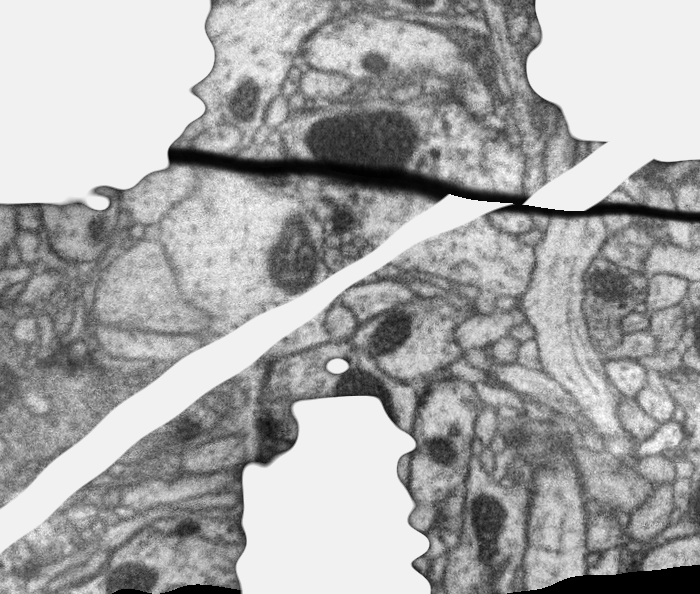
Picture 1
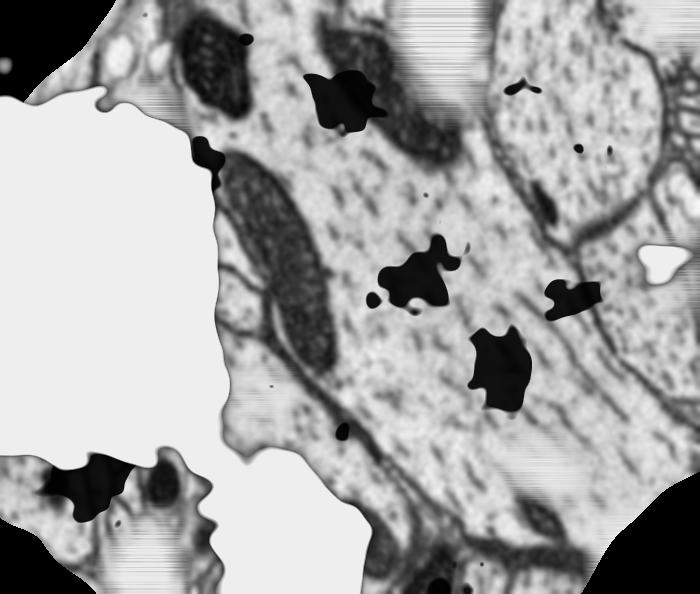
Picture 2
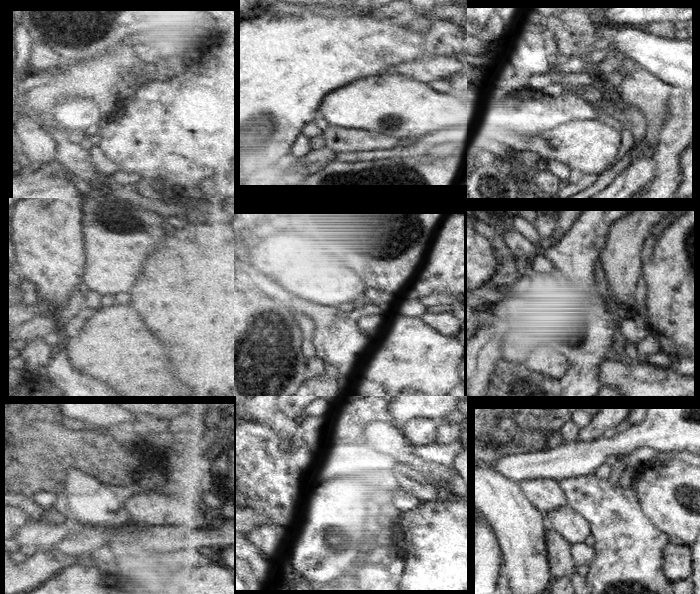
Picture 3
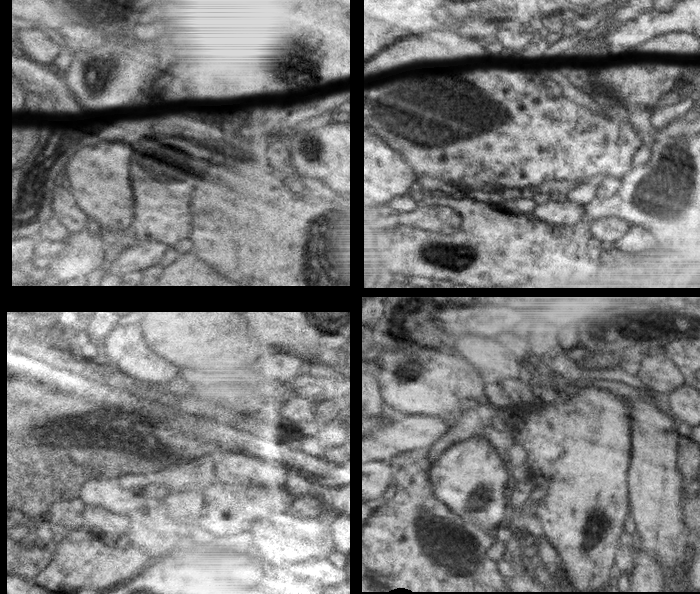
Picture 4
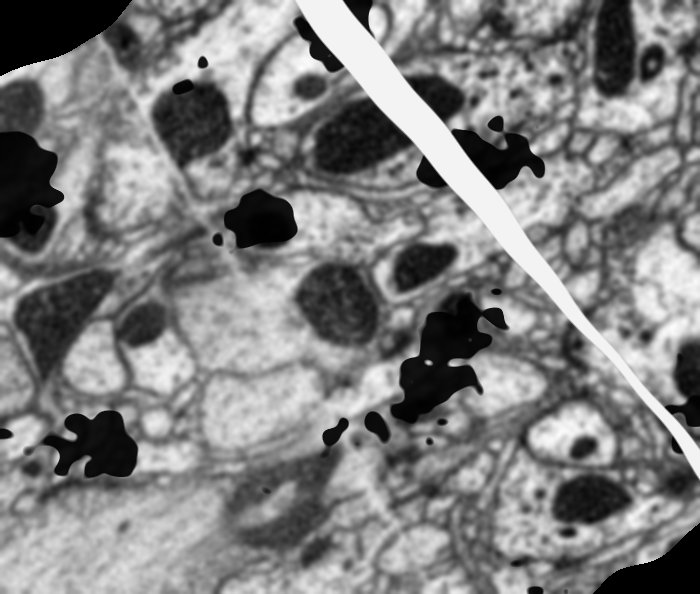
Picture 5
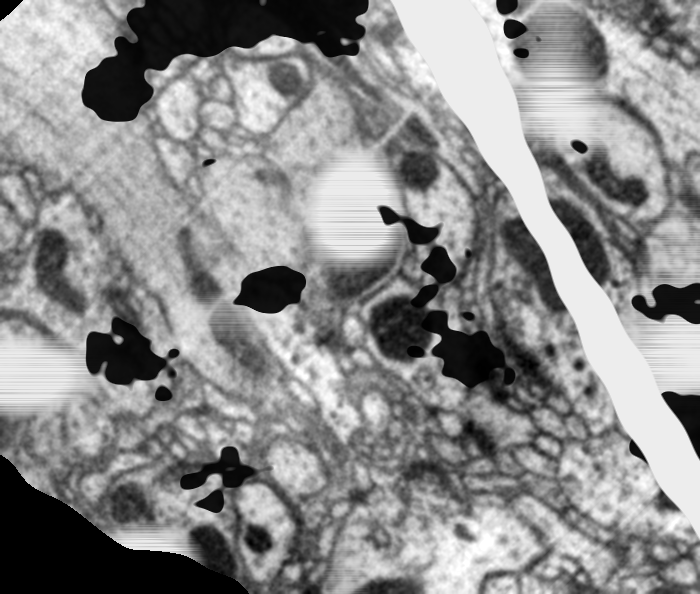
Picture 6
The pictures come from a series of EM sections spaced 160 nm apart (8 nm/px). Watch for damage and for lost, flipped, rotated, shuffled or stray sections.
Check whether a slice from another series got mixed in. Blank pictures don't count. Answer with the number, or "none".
2

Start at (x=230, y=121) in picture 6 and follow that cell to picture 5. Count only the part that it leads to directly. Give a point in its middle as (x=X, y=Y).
(x=155, y=422)

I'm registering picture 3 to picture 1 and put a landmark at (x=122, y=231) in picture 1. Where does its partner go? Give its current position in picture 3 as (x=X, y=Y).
(x=95, y=296)

